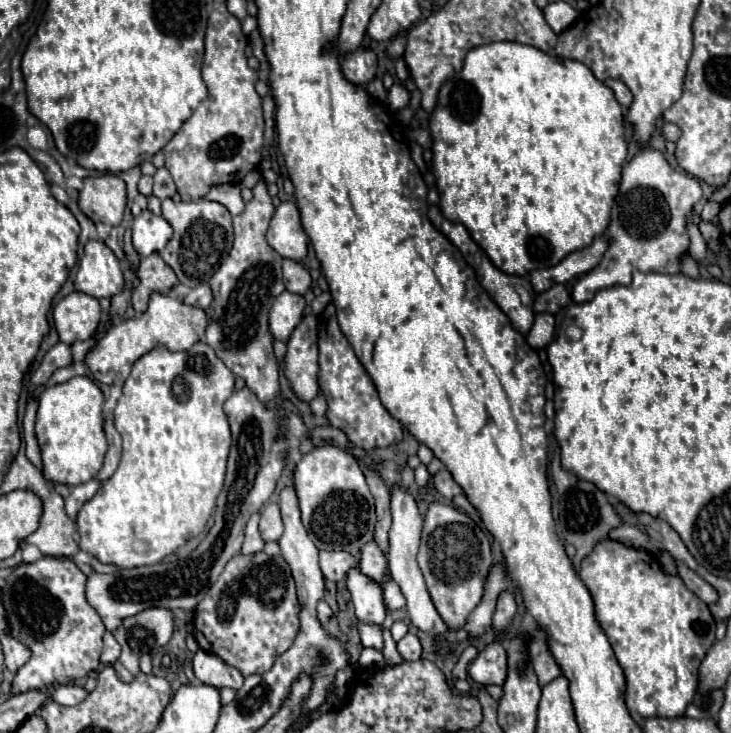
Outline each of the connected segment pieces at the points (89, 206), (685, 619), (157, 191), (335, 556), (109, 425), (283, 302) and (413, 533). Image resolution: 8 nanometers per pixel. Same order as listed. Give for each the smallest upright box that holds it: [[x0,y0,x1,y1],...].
[[79,175,127,225],[579,539,715,717],[153,167,177,199],[319,551,359,583],[97,413,121,481],[269,291,305,341],[387,489,449,635]]

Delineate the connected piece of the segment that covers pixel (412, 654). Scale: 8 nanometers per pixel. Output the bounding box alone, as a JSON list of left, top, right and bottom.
[397,633,423,661]

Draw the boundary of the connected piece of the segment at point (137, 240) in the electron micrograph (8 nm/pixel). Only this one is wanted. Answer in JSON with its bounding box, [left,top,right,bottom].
[131,211,173,257]

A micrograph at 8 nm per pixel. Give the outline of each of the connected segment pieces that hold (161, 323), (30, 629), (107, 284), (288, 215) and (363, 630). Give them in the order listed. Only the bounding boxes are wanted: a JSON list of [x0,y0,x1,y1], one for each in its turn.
[[85,293,207,387],[3,557,105,695],[75,241,125,299],[267,201,307,261],[357,621,383,651]]

